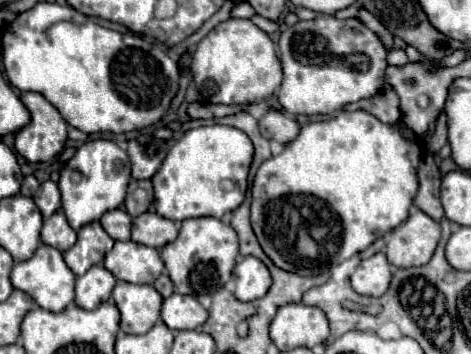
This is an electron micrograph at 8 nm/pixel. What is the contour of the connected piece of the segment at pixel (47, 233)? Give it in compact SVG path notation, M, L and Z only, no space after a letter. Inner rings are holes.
M62 210L54 212L54 216L50 216L48 220L44 220L42 242L58 248L60 252L66 252L70 246L74 246L76 232L66 222L66 216L64 216Z

